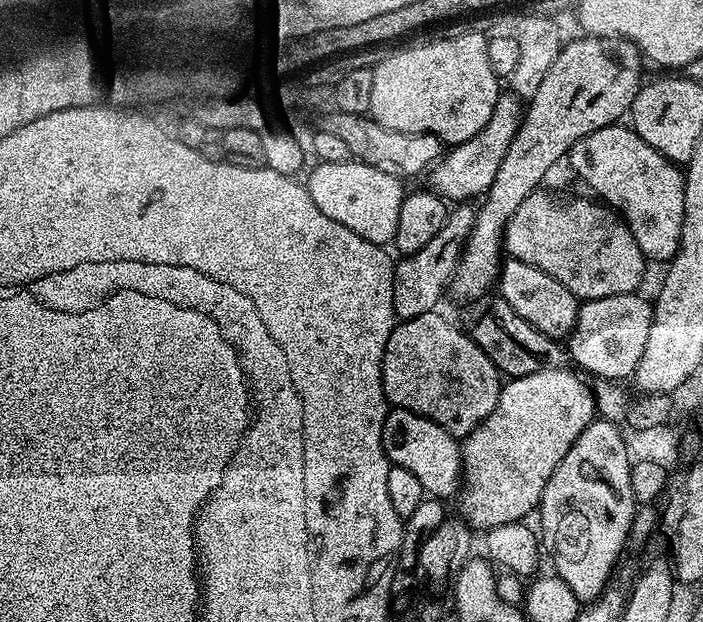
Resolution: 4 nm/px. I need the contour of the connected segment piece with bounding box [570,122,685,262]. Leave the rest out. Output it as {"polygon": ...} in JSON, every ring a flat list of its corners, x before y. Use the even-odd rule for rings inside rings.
{"polygon":[[620,122,579,140,571,150,571,160,573,170,597,192,595,195,623,215,645,261,671,262,682,238,685,173,678,172,673,161,654,150,631,126]]}

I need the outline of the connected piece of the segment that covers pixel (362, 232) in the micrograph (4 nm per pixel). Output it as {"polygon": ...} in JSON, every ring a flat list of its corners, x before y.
{"polygon":[[357,160,318,162,315,167,306,179,306,187,322,214,375,244,384,246,395,239,399,211,406,195,405,185,399,177]]}

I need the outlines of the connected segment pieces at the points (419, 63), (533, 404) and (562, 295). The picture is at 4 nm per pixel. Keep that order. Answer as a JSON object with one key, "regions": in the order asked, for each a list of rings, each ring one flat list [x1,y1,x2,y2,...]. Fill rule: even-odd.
{"regions":[[[464,30,458,38,432,40,428,44,418,45,417,48,393,51,390,58,377,64,374,69,376,78,371,115,390,130,429,132,448,146,466,143,490,122,491,116,495,114,495,103,502,93,501,81,490,64,488,41,487,35]],[[567,367,555,368,554,370,542,370,534,374,526,374,525,376,517,376,509,379,500,389,498,406,494,408,488,417,469,436,463,437,462,455,464,458,464,470,462,473,462,487,458,493,461,512,459,512,459,515,473,529,479,530,481,528,481,530,487,530,494,526,506,526,506,522,521,522,525,518,528,518,531,512,533,515,539,509,543,490,546,489,546,482,550,482,550,474,554,474,554,470,558,470,558,462,562,462,562,458,566,458,566,454,570,450,570,446,574,446,578,434,582,434,582,430,586,430,586,426,591,424,597,415,596,398,592,395,589,381,575,371,572,371,573,373,568,371]],[[508,258,500,265,499,288,499,299,507,302,514,314,518,314,518,318,526,318,526,322,530,322,530,326,534,326,542,334,558,341,563,341,571,334,572,327,576,325,581,301,570,294,570,290,566,290,566,286,562,286,558,278,550,278,550,274,526,262]]]}

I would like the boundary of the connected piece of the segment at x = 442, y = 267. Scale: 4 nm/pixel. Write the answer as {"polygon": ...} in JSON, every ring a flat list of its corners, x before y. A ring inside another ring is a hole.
{"polygon":[[457,203,455,207,449,211,446,222,442,226,442,230,438,230,438,234,434,234,434,238,430,238,430,242,426,242,426,246,422,246,422,250,418,250,414,254,405,256,395,261,392,269,392,289,394,290,394,310,400,320,409,320,410,318,418,318,427,312,437,311,440,299,444,296,444,291,449,291,450,285,456,275,456,266,460,262,460,253,472,232,472,227,476,221,476,208,471,203]]}

